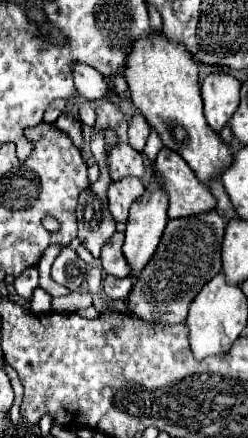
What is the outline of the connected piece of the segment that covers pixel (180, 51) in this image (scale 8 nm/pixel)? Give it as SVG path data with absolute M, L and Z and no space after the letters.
M150 32L148 38L136 40L130 54L126 54L124 78L128 82L130 100L158 132L164 146L178 152L196 172L200 182L220 176L220 168L224 168L224 164L232 158L232 150L216 132L212 132L212 128L208 128L204 120L198 64L192 54L188 54L184 44L166 38L164 32Z

